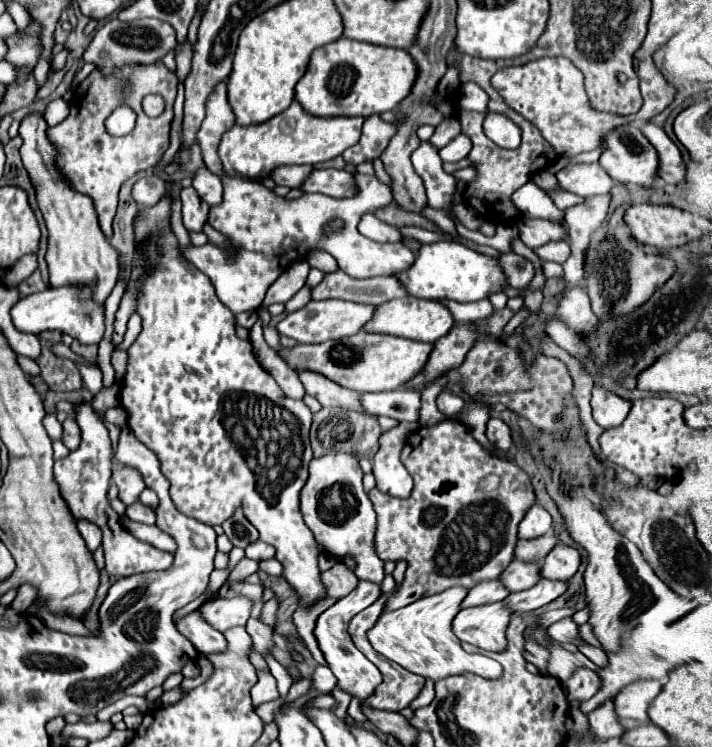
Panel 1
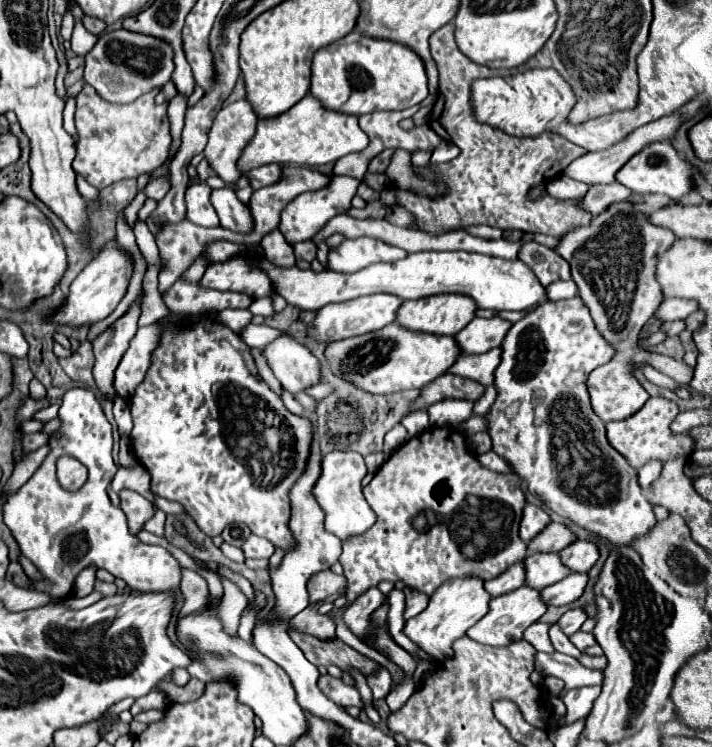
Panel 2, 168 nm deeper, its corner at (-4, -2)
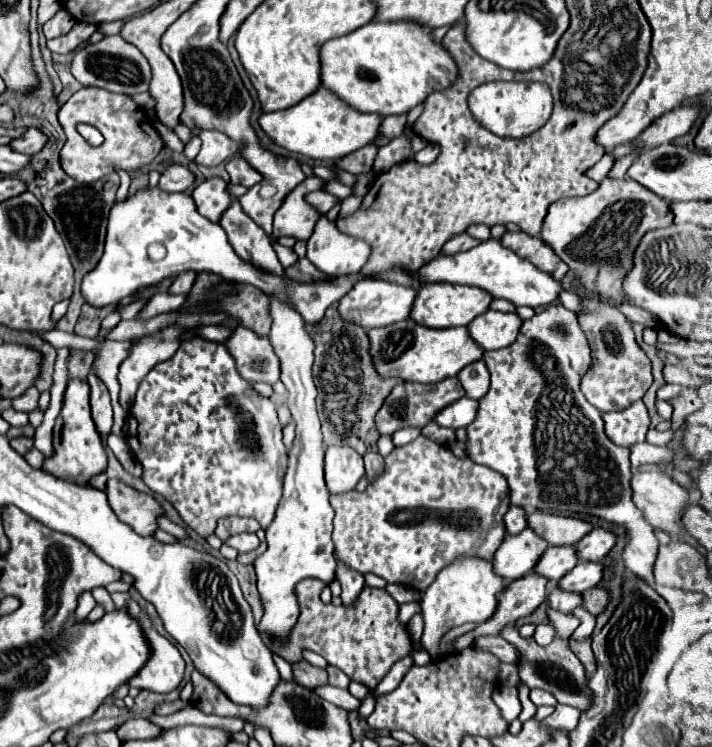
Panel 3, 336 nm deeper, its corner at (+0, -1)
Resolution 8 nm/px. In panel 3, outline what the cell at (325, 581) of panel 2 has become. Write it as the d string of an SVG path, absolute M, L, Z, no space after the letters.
M305 579L297 583L295 595L297 595L301 613L297 623L289 631L287 641L281 643L281 641L275 641L271 635L261 633L263 643L273 653L281 655L285 661L299 661L301 651L311 649L319 653L329 665L339 667L351 681L359 681L369 689L375 689L375 685L391 669L391 665L403 659L411 651L409 631L405 633L407 627L397 619L399 603L385 589L363 587L353 607L323 605L323 601L319 599L319 593L323 587L325 585L319 579Z

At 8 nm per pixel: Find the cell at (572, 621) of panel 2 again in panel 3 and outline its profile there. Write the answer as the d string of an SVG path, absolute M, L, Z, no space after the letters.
M555 583L549 593L549 605L557 611L571 613L575 607L581 605L581 595L573 593L573 591L561 591L561 587L557 587L557 583Z

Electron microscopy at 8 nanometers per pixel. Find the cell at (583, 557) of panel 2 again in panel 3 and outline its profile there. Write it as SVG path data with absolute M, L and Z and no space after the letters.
M593 529L587 533L575 547L579 551L581 561L603 561L603 557L615 547L617 535L607 529Z

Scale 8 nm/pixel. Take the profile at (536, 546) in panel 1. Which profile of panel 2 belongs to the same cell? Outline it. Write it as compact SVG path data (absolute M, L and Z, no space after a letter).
M551 522L541 534L529 542L529 554L533 552L561 552L575 540L573 532L565 524Z

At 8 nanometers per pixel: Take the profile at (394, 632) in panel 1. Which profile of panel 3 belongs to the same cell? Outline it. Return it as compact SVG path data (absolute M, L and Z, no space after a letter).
M457 559L457 563L451 563L437 575L437 579L429 585L429 589L423 593L421 609L425 619L425 631L421 637L423 649L431 655L431 659L437 659L437 647L441 637L455 625L463 623L485 623L485 619L493 617L493 611L497 609L497 595L507 587L507 581L499 575L495 575L493 565L489 559Z

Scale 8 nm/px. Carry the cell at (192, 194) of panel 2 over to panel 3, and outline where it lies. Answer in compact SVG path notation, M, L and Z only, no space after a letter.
M213 177L213 179L199 183L193 189L193 199L197 203L197 211L211 221L219 221L223 211L233 201L233 195L229 193L227 187L229 187L229 183L223 181L221 177Z

